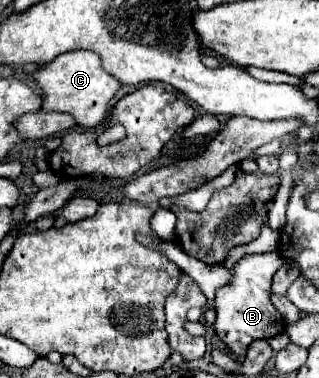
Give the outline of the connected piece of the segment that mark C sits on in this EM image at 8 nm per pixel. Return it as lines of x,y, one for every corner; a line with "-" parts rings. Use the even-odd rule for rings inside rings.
74,50
56,56
34,72
34,80
42,90
42,110
66,112
74,116
74,122
82,128
96,128
106,118
108,102
122,86
114,76
104,72
98,54
90,50

